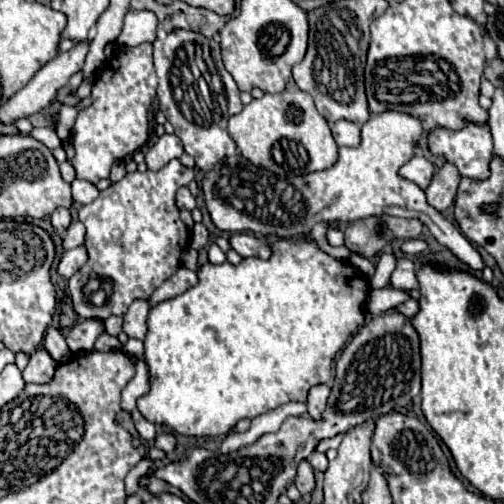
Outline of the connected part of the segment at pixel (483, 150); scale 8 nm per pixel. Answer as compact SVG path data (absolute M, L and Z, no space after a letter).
M466 124L464 130L432 130L426 136L432 154L444 154L452 162L460 176L486 178L490 174L488 162L492 160L492 136L488 124Z

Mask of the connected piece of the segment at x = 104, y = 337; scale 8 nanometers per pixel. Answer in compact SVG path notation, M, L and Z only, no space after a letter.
M104 332L100 337L96 340L94 344L94 350L96 351L115 351L122 350L123 346L117 337L113 337Z

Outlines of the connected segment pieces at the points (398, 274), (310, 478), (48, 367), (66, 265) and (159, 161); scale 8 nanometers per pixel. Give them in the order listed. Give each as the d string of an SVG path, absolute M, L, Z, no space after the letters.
M400 258L396 264L396 270L392 274L392 288L398 290L410 290L410 288L418 288L418 280L416 280L416 268L414 262L408 258Z
M308 460L300 462L294 484L300 490L300 494L310 494L314 490L314 474L312 474L312 466L310 466Z
M38 348L30 354L28 366L22 372L22 378L26 384L34 382L34 384L46 384L52 380L54 372L58 368L58 362L48 354L46 348Z
M84 246L68 250L68 252L64 252L64 256L62 256L60 264L58 264L58 274L64 276L64 278L70 278L74 272L78 272L86 264L86 260L88 260L88 256L86 256Z
M164 134L146 154L146 164L150 170L162 170L170 160L180 158L184 154L182 142L174 134Z

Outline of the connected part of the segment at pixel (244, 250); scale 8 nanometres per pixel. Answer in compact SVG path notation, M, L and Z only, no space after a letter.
M232 234L228 238L228 242L242 258L246 258L246 256L266 258L266 256L270 256L270 246L262 240L258 240L256 236L252 236L252 234Z

